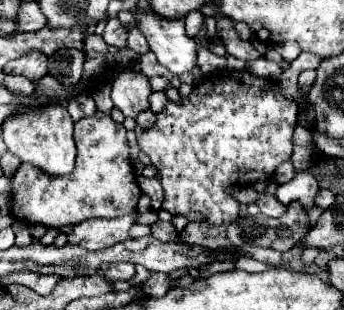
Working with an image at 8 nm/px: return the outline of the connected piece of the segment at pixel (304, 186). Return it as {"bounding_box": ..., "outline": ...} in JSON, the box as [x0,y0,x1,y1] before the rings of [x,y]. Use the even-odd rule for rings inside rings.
{"bounding_box":[275,172,319,210],"outline":[[[297,172],[297,176],[291,182],[277,188],[275,198],[285,206],[289,206],[291,202],[301,202],[305,210],[311,210],[317,192],[319,192],[317,178],[311,176],[309,172]]]}

